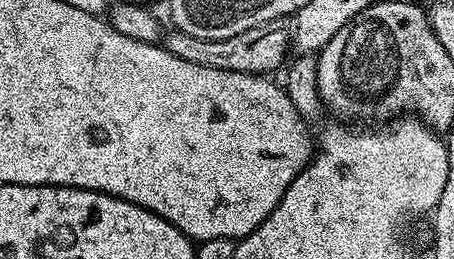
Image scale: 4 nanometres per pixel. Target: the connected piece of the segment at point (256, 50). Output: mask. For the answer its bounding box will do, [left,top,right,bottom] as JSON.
[166,18,290,74]

